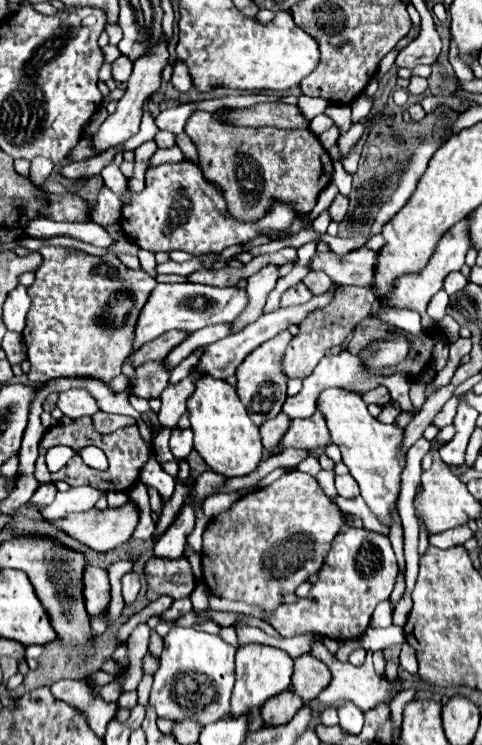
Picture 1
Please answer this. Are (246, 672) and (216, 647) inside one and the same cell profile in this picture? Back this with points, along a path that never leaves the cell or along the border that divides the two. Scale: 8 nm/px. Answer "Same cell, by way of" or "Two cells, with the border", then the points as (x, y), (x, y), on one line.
Two cells, with the border (230, 715), (230, 699), (236, 682), (235, 656), (238, 647)

